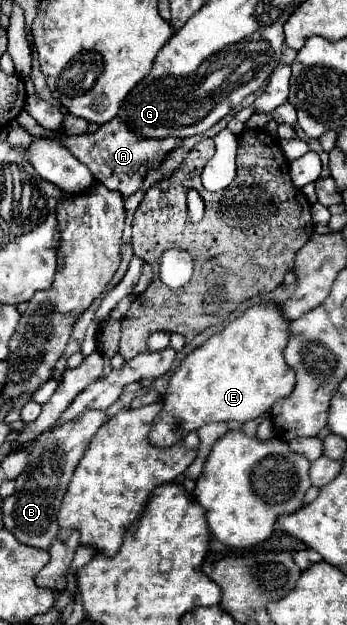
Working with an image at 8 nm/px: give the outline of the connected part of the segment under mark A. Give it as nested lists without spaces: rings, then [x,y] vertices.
[[[113,118],[111,122],[99,126],[99,130],[93,134],[69,136],[61,130],[57,134],[57,140],[79,162],[83,162],[101,184],[105,184],[109,190],[119,190],[123,196],[133,194],[141,186],[145,172],[151,166],[157,166],[165,158],[167,152],[171,152],[175,146],[181,144],[181,140],[177,140],[177,138],[149,140],[149,138],[139,138],[137,134],[129,134],[129,130],[119,122],[119,118]]]

